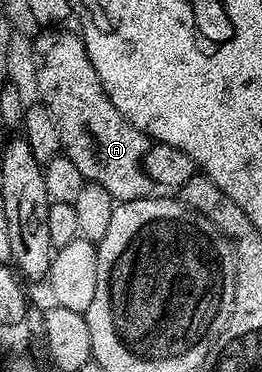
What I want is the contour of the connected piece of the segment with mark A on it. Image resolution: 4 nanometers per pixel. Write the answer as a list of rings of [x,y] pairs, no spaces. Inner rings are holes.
[[[52,27],[47,31],[40,31],[42,33],[34,37],[40,100],[54,115],[63,152],[72,160],[74,167],[82,171],[85,182],[106,187],[113,201],[119,203],[149,196],[154,189],[144,170],[144,156],[150,144],[149,138],[138,131],[138,127],[131,125],[106,95],[94,71],[94,63],[90,63],[83,36],[79,32],[67,33],[64,29],[66,28]]]

